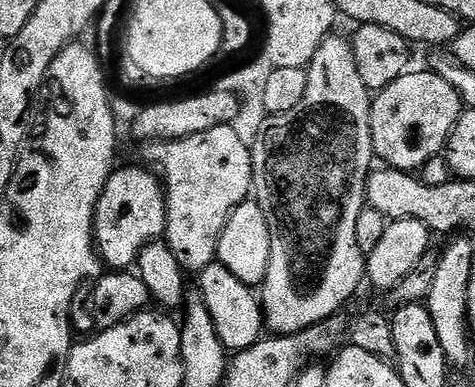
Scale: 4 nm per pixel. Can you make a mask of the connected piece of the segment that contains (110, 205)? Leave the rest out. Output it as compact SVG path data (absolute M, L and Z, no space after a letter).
M120 166L118 169L111 172L111 176L109 177L109 181L105 185L105 189L101 193L101 197L97 201L97 205L95 206L95 245L97 248L97 255L100 260L103 259L108 263L108 268L111 269L127 269L127 267L136 262L139 258L139 254L141 253L143 247L146 247L148 243L154 243L156 241L162 240L164 238L166 229L167 229L167 197L163 193L163 185L160 179L160 176L156 174L154 170L148 169L146 171L143 167L123 167Z

